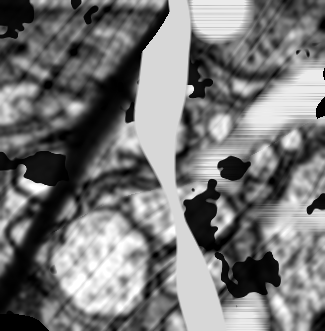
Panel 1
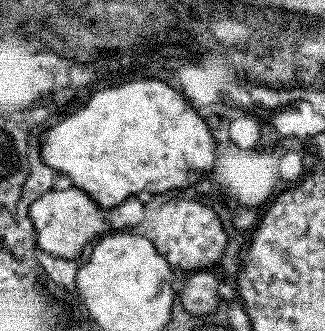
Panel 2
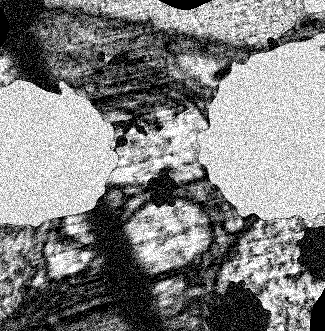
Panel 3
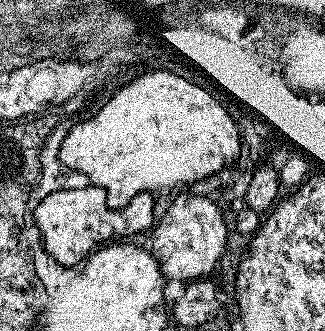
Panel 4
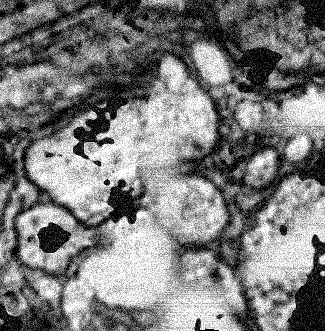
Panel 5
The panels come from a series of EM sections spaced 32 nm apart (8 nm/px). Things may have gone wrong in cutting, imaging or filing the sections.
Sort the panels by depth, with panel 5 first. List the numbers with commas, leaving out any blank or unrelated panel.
5, 1, 2, 3, 4

